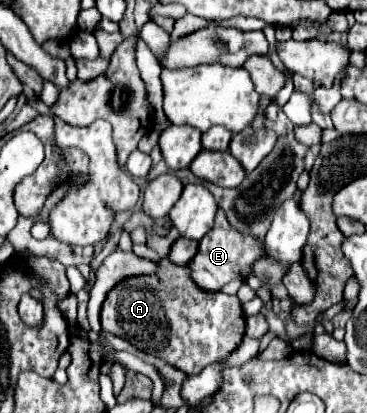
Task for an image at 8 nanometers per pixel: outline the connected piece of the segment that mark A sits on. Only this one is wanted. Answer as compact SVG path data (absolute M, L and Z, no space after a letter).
M168 258L158 262L156 274L120 282L102 304L100 322L104 334L120 336L138 350L154 354L190 376L226 358L242 342L244 334L240 300L224 292L208 294L198 290L190 278L188 266L170 264Z

